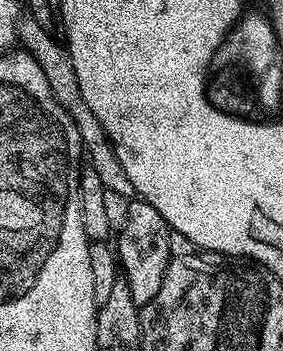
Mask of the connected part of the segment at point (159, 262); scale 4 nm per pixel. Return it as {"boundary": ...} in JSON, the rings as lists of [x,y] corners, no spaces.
{"boundary":[[[134,199],[128,207],[128,223],[117,230],[116,237],[116,256],[121,276],[128,283],[128,291],[139,307],[147,305],[152,299],[156,299],[156,291],[160,291],[160,283],[164,283],[164,271],[172,256],[170,224],[164,219],[164,215],[160,215],[160,211],[156,211],[156,207],[152,207],[152,203]]]}

